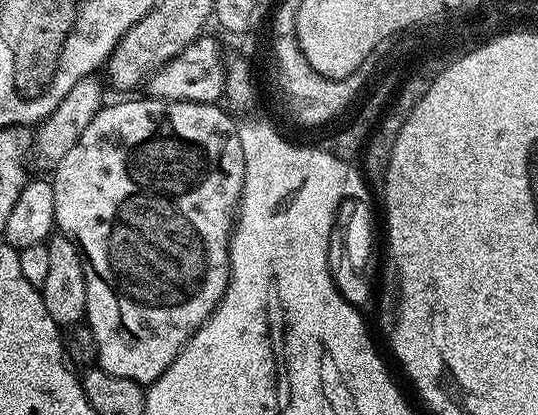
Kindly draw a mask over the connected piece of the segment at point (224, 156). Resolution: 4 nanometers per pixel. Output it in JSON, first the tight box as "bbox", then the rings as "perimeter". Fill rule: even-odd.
{"bbox":[52,98,244,385],"perimeter":[[[145,98],[130,99],[127,103],[114,103],[111,107],[110,104],[103,106],[102,110],[96,113],[96,117],[92,117],[92,121],[88,121],[88,129],[84,129],[84,133],[80,133],[80,141],[76,141],[76,145],[72,145],[72,149],[68,149],[68,154],[65,155],[64,161],[60,161],[60,165],[54,168],[52,172],[52,193],[56,200],[55,228],[57,228],[61,235],[72,240],[78,246],[80,254],[82,254],[84,277],[86,278],[85,322],[92,329],[92,333],[96,337],[96,345],[98,346],[97,366],[108,373],[112,373],[116,377],[128,377],[128,381],[136,381],[143,385],[149,385],[155,383],[169,369],[172,361],[176,361],[176,357],[186,348],[188,340],[206,324],[206,318],[217,309],[218,302],[224,297],[226,286],[230,280],[230,237],[234,229],[238,198],[242,195],[242,182],[244,181],[244,149],[240,145],[236,123],[230,120],[228,112],[221,111],[221,106],[218,103],[189,103],[188,101],[172,101],[171,99]]]}

